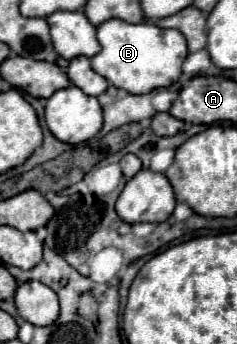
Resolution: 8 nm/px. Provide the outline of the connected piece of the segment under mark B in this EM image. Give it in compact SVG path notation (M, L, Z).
M108 19L96 27L96 37L102 51L90 59L90 65L118 89L126 89L132 95L142 95L152 89L170 87L182 75L182 63L188 49L186 39L178 29L160 29L150 21L132 25L126 21Z

